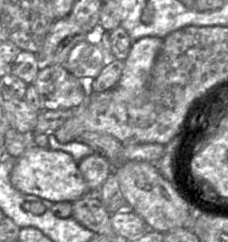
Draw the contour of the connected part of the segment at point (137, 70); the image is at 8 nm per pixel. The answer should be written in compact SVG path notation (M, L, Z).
M154 36L132 42L121 76L111 88L115 101L132 100L145 89L162 42L163 39Z

